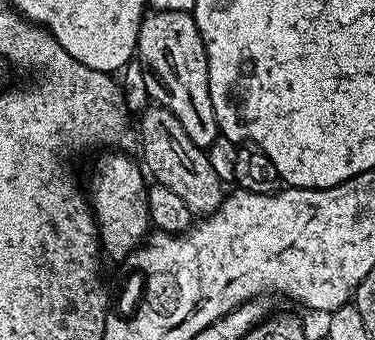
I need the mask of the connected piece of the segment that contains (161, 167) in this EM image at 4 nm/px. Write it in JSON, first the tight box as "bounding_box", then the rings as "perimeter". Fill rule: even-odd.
{"bounding_box":[142,105,224,217],"perimeter":[[[157,105],[150,108],[142,115],[142,159],[149,178],[155,183],[164,185],[164,189],[172,189],[188,205],[191,216],[205,217],[214,214],[224,198],[222,179],[214,168],[214,163],[209,159],[207,152],[198,147],[184,133],[184,125],[168,113],[168,109]]]}

